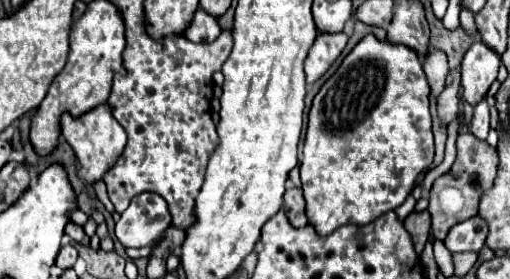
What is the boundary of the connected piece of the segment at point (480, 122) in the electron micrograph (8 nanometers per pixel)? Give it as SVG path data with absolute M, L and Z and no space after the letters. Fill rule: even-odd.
M487 97L481 99L481 103L477 103L473 107L473 121L471 121L471 133L477 139L487 139L489 133L489 105L487 105Z

